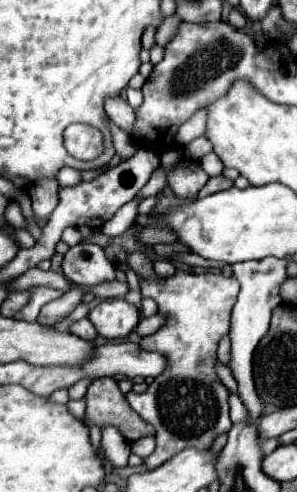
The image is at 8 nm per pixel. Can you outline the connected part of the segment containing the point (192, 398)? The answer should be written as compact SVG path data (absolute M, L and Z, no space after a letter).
M176 271L176 275L160 281L140 279L140 289L142 295L158 303L158 313L166 317L166 323L138 345L144 351L164 355L166 369L144 393L131 390L125 397L130 407L156 431L156 451L144 461L148 469L156 469L182 449L208 449L218 435L228 433L232 427L228 417L230 393L216 373L216 351L220 339L228 335L230 311L240 285L234 277L224 277L222 273L194 275Z

